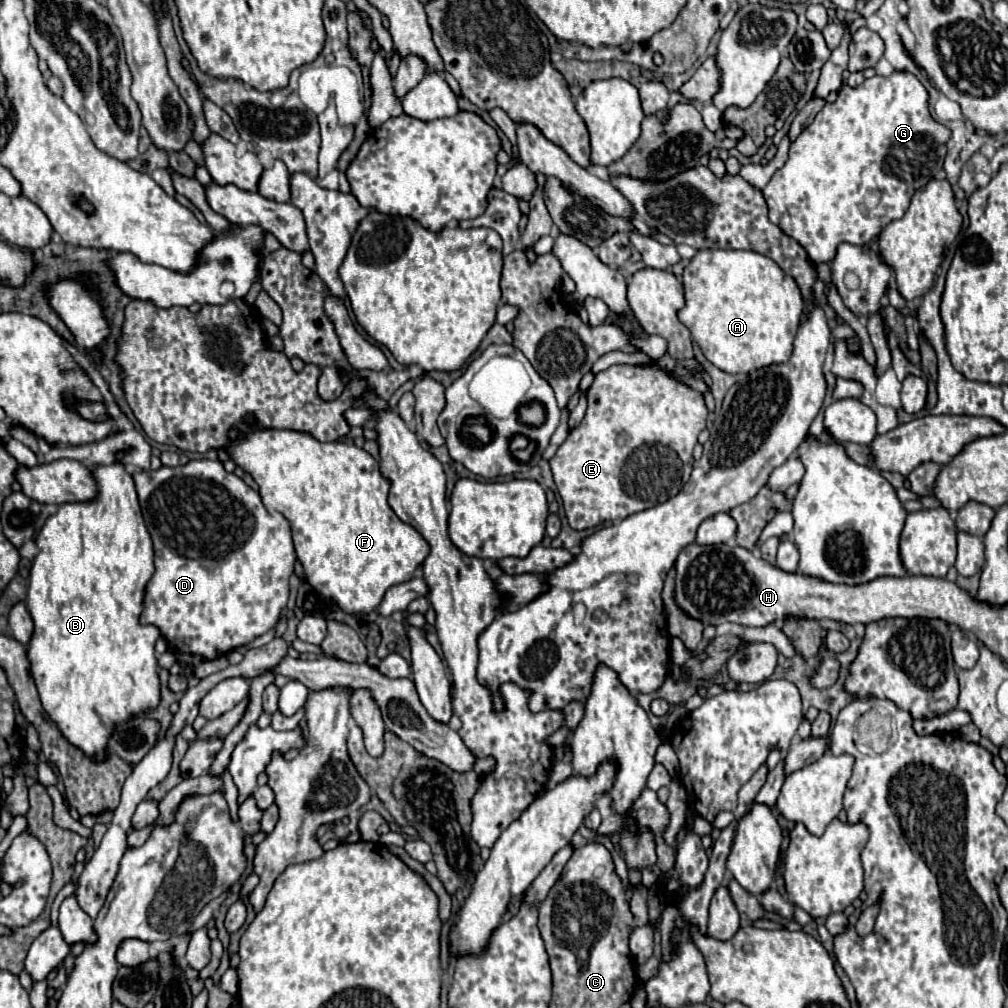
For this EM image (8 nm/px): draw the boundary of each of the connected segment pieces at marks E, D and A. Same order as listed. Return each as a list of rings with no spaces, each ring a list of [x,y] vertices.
[[[619,364],[595,374],[595,380],[587,390],[587,400],[589,406],[585,418],[569,432],[567,440],[549,460],[569,526],[573,530],[623,520],[635,512],[651,508],[651,504],[655,506],[673,498],[681,486],[689,482],[693,472],[693,448],[707,418],[707,406],[699,392],[679,384],[659,366]]]
[[[191,460],[189,464],[177,466],[177,468],[161,466],[159,470],[153,470],[153,472],[151,470],[137,472],[137,474],[133,474],[133,478],[135,478],[141,510],[143,510],[143,516],[145,516],[145,524],[149,528],[149,534],[151,534],[151,540],[153,540],[153,546],[155,546],[155,574],[147,584],[145,608],[143,608],[143,614],[141,614],[139,622],[157,626],[161,630],[161,636],[169,644],[169,648],[175,650],[175,654],[195,654],[195,656],[201,656],[203,660],[215,660],[219,656],[225,656],[227,652],[231,652],[231,650],[235,650],[243,644],[249,644],[255,638],[259,638],[261,634],[265,634],[267,630],[271,630],[279,622],[279,614],[281,614],[283,606],[287,604],[289,576],[293,574],[293,564],[295,564],[295,550],[293,550],[289,524],[287,522],[277,522],[265,510],[259,492],[249,488],[235,474],[225,472],[223,464],[215,462],[215,460]]]
[[[699,250],[683,272],[683,286],[685,308],[679,310],[679,320],[689,328],[693,340],[711,364],[727,374],[741,374],[789,360],[805,302],[797,282],[769,256],[753,250]]]

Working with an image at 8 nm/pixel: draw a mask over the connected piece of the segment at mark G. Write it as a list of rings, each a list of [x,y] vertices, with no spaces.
[[[895,72],[891,78],[873,76],[857,88],[845,84],[837,100],[825,104],[815,120],[791,144],[789,160],[763,188],[769,220],[787,236],[795,238],[813,262],[831,262],[837,244],[849,242],[865,246],[879,236],[887,222],[907,212],[913,194],[941,172],[949,136],[951,132],[931,118],[927,90],[913,74]]]

